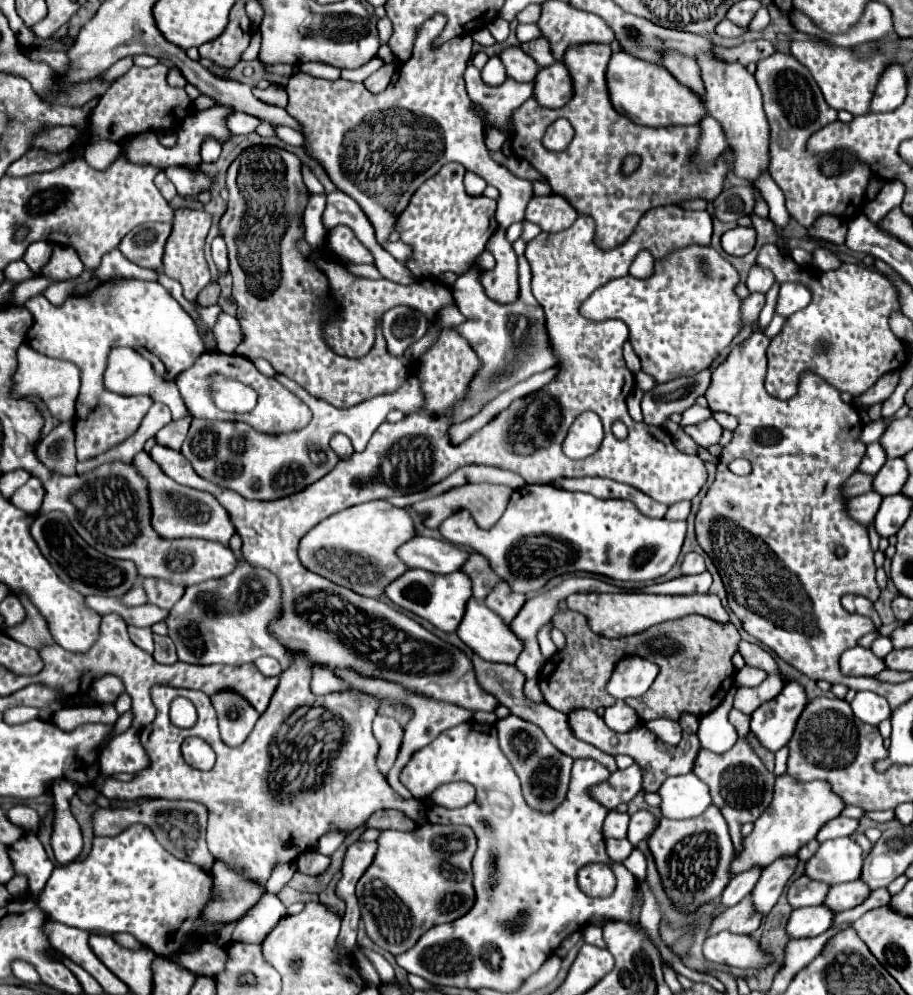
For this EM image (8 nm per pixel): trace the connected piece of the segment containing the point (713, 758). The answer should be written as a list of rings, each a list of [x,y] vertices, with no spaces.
[[[732,708],[730,710],[730,724],[736,728],[738,732],[738,742],[734,744],[732,750],[724,752],[724,754],[714,754],[710,750],[700,750],[694,762],[694,774],[698,778],[702,778],[702,782],[708,784],[710,788],[710,796],[712,802],[722,810],[728,826],[730,826],[730,836],[734,842],[734,850],[736,854],[742,850],[742,834],[740,834],[740,826],[746,822],[754,822],[772,802],[772,792],[774,792],[774,774],[768,772],[764,768],[764,764],[760,762],[760,758],[754,754],[754,750],[742,740],[742,736],[750,730],[750,716],[742,714],[740,710]]]

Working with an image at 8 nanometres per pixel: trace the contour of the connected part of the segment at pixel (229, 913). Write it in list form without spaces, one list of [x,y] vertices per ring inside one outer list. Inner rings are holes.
[[[222,860],[214,862],[214,884],[218,890],[218,900],[210,902],[204,910],[204,916],[210,920],[222,918],[224,922],[232,922],[254,906],[266,892],[264,886],[256,884]]]

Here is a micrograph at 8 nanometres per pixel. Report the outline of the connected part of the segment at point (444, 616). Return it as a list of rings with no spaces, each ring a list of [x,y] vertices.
[[[406,570],[406,574],[398,576],[386,588],[386,596],[400,608],[428,620],[442,632],[456,632],[462,616],[466,600],[472,596],[470,578],[464,572],[454,574],[432,574],[426,570]]]

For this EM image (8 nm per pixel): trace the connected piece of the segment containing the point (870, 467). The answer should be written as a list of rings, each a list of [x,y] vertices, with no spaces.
[[[874,442],[874,444],[868,446],[868,450],[866,450],[864,458],[862,458],[862,466],[858,466],[858,470],[864,472],[864,474],[876,474],[882,468],[884,462],[886,462],[884,450],[882,450],[882,446],[878,442]]]

